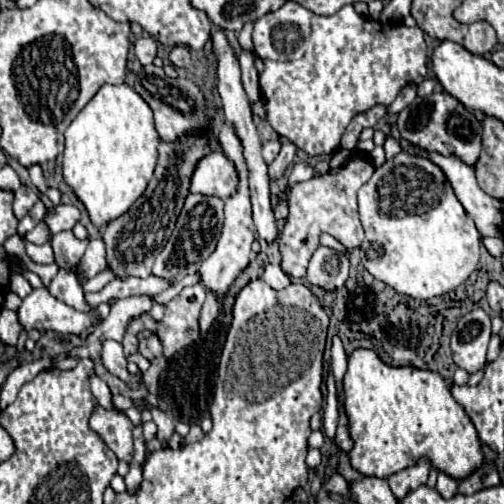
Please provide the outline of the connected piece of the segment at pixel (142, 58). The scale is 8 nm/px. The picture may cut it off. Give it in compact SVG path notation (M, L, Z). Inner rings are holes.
M144 35L144 37L136 39L134 53L136 53L136 59L142 65L150 65L154 61L154 57L156 57L156 41L150 35Z

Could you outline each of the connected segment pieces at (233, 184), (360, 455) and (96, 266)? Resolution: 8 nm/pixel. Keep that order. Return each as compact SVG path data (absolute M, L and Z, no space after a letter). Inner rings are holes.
M214 151L198 163L190 185L192 193L214 195L220 199L232 197L236 189L238 189L236 167L222 151Z
M358 349L348 357L344 393L350 435L354 439L350 461L362 475L384 479L412 467L418 459L428 459L436 471L452 479L466 479L484 463L474 423L464 407L454 401L448 383L434 375L434 371L390 367L374 351Z
M92 239L80 263L76 265L76 271L80 271L84 279L90 279L98 275L104 267L106 267L106 251L102 247L102 239Z

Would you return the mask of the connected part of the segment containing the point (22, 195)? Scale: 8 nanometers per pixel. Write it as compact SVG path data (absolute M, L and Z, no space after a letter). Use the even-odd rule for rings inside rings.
M20 187L16 193L14 193L14 215L16 219L22 219L30 213L30 209L34 207L34 203L38 201L38 193L34 189L28 189L28 187Z

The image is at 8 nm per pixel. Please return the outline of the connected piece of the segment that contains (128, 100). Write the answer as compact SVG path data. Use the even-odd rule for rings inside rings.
M126 83L122 85L102 85L100 91L90 99L90 103L78 113L78 117L66 129L66 149L62 159L62 175L66 185L84 203L94 227L102 227L120 215L124 215L132 203L146 191L148 181L154 175L158 159L158 133L154 131L154 117L148 103Z

